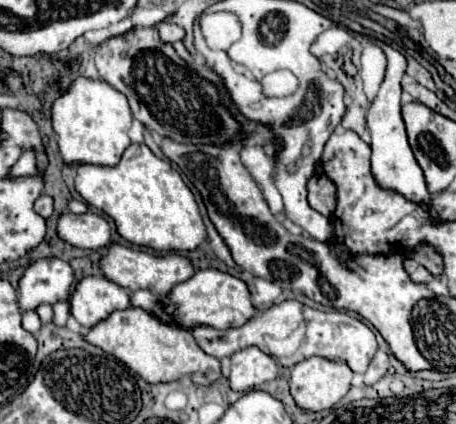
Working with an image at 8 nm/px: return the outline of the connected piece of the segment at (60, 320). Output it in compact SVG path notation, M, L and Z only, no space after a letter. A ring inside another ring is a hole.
M64 302L54 304L54 324L56 326L66 326L68 316L70 316L70 308Z

